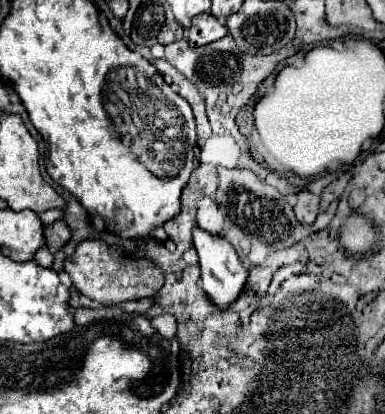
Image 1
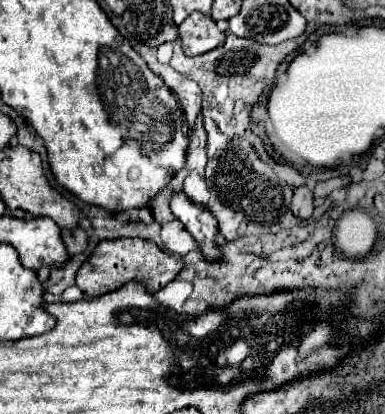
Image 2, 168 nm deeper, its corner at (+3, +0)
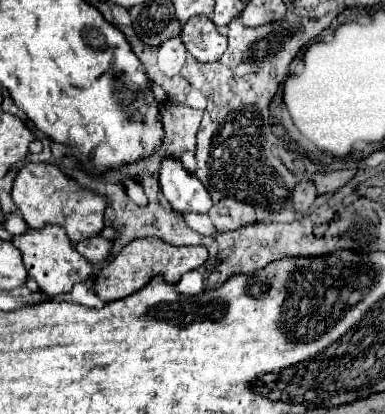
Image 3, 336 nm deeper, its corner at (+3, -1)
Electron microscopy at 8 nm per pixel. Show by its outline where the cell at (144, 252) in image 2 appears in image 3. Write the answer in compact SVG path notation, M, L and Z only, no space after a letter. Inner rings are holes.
M141 238L127 244L121 250L121 254L117 254L115 260L109 262L97 274L93 288L101 300L113 302L113 300L131 296L133 292L139 292L157 274L161 274L169 284L177 284L185 272L199 268L205 260L207 260L207 250L201 246L173 246L159 238Z

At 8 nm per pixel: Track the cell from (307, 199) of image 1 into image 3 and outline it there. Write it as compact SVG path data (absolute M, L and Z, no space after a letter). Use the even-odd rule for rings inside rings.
M311 180L297 182L297 186L293 190L293 206L297 212L307 212L315 198L317 198L317 190Z

